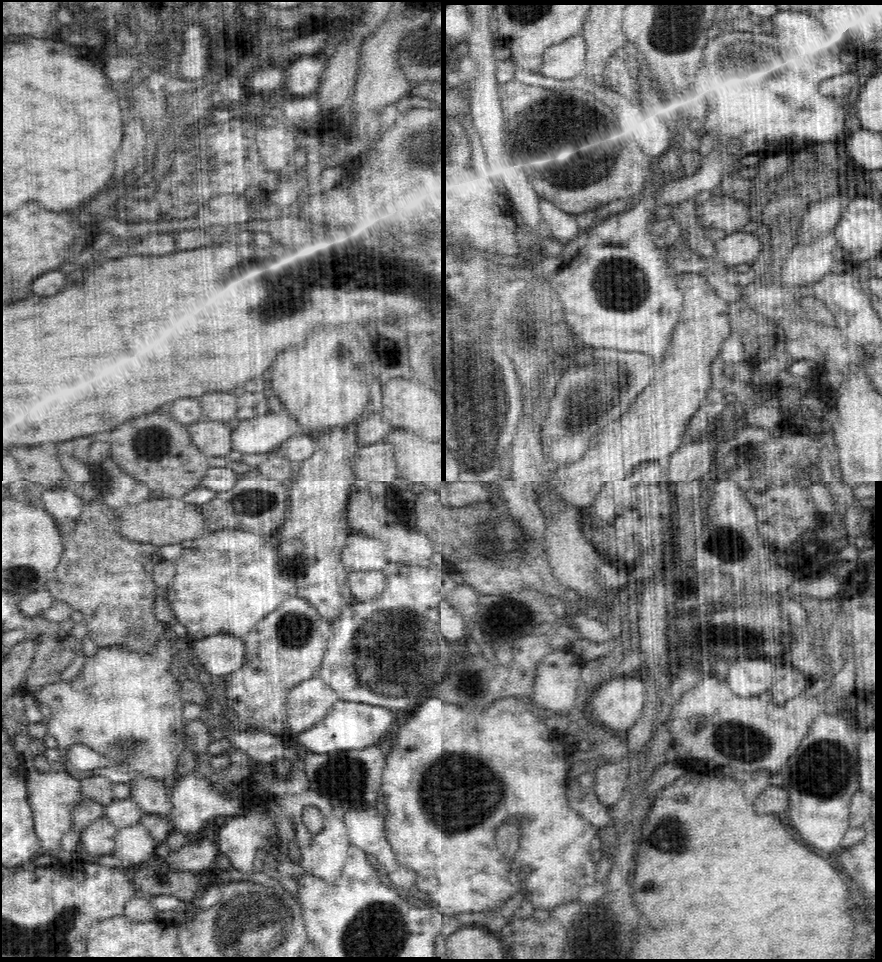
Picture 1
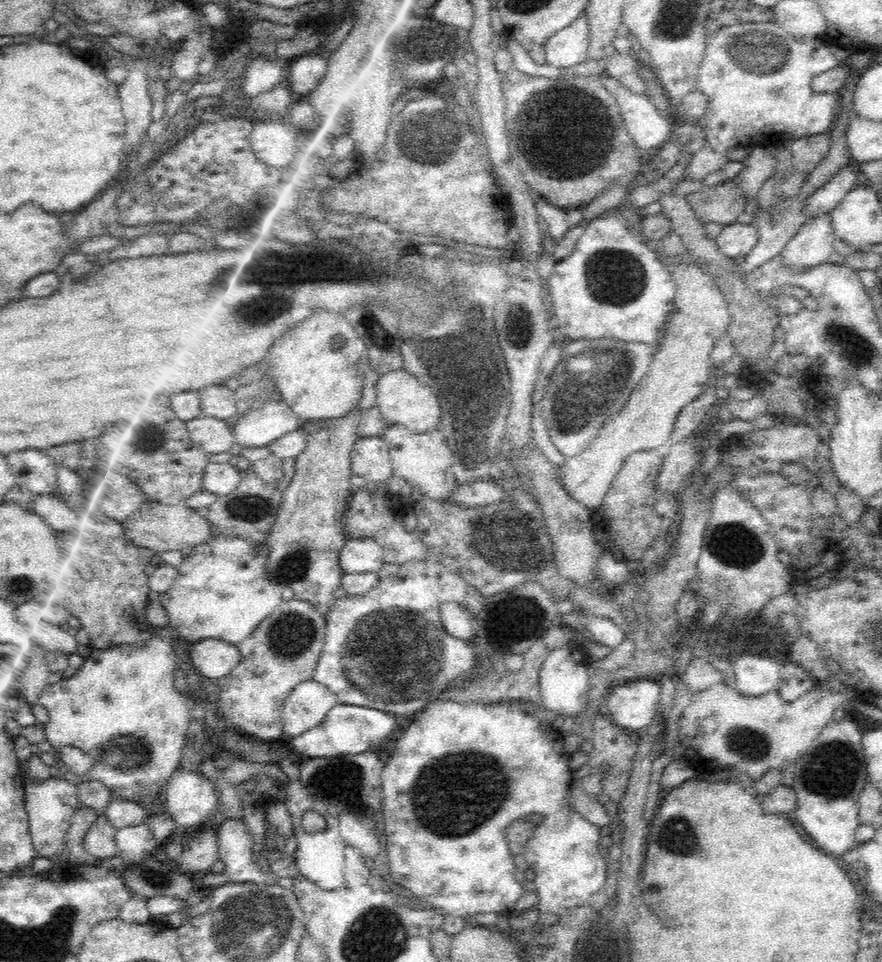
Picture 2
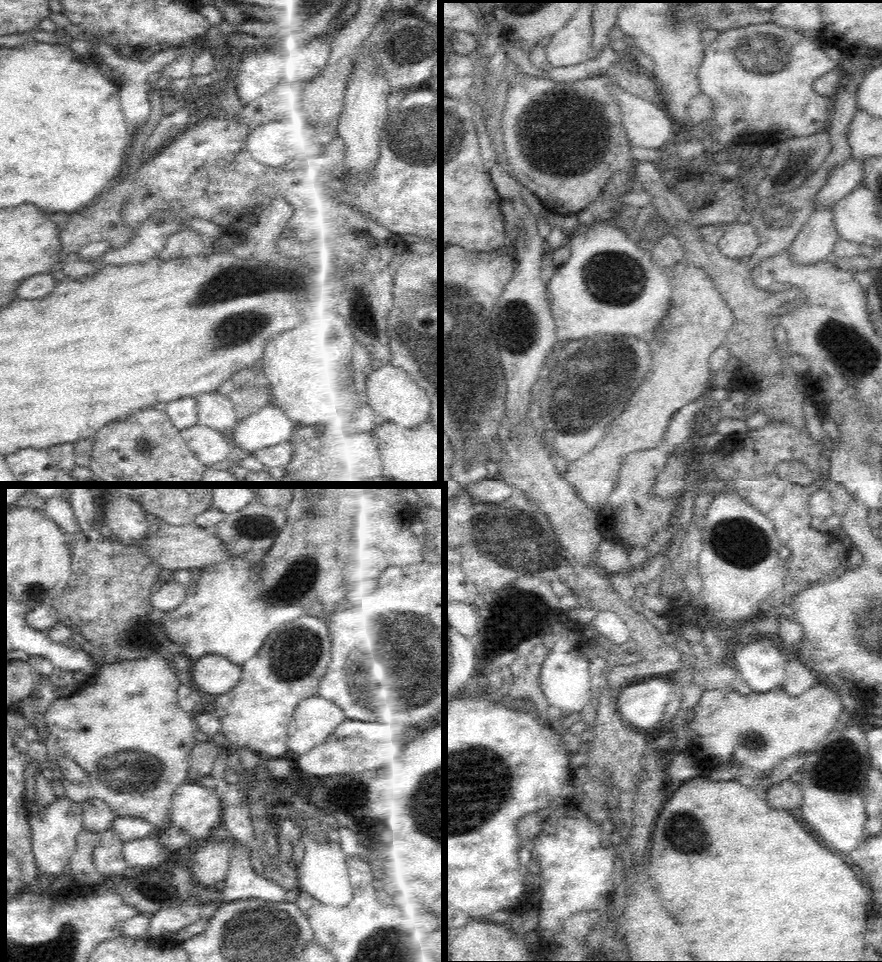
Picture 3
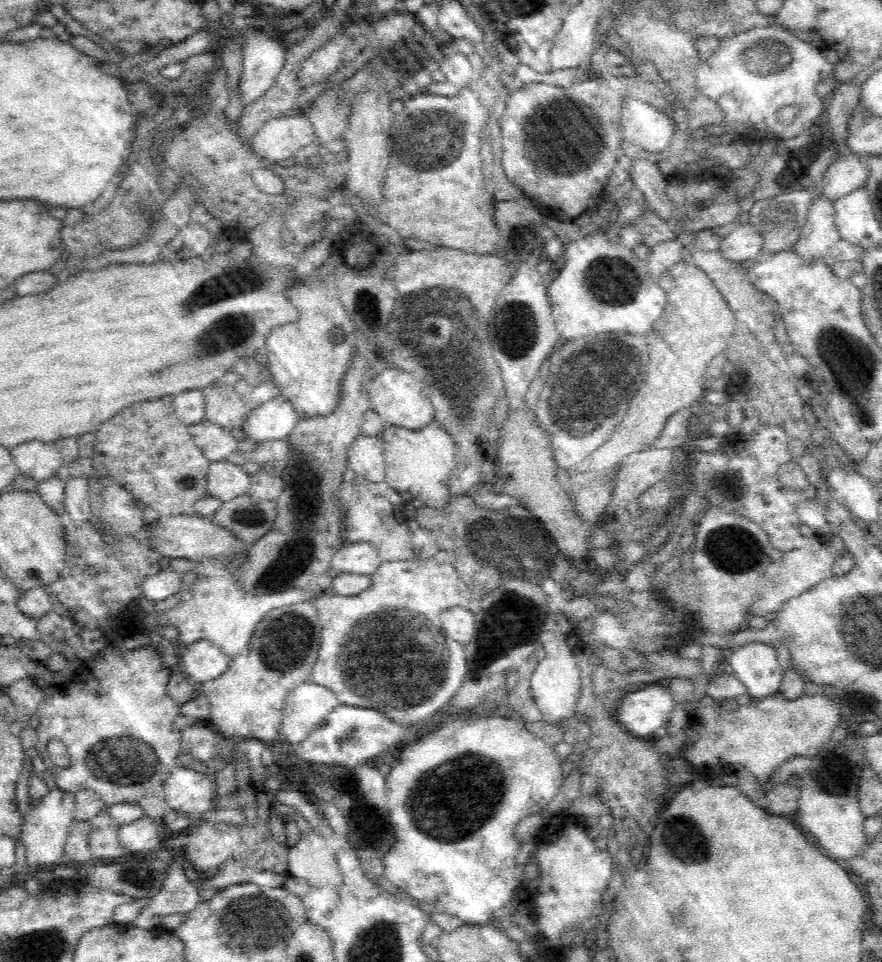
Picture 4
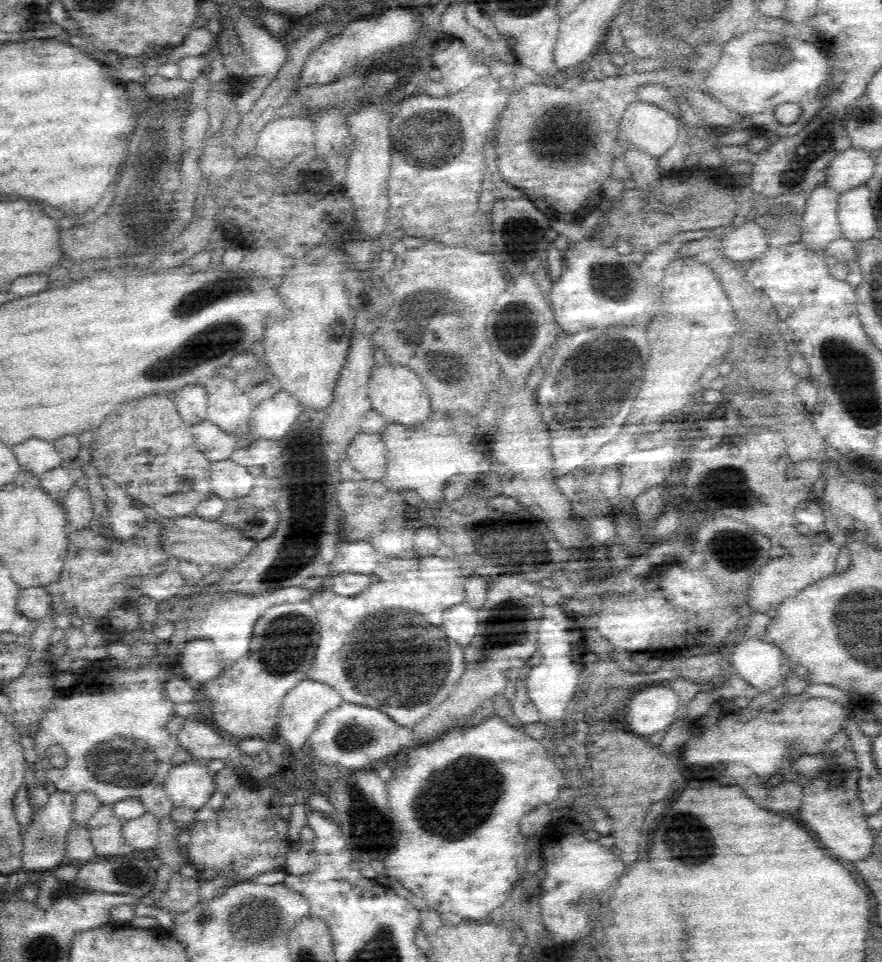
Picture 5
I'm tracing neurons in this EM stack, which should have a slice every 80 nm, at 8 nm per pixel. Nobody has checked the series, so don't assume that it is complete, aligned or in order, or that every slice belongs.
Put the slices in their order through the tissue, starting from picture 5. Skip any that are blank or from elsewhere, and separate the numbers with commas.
5, 4, 3, 2, 1

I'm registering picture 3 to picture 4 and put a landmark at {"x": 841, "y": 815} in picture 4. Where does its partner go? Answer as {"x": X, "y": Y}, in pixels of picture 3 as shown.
{"x": 847, "y": 808}

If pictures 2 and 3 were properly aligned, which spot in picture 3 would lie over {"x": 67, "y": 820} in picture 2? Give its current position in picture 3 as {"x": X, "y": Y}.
{"x": 73, "y": 837}

